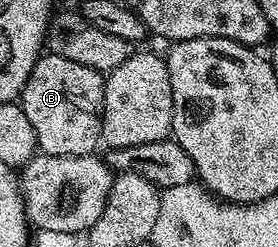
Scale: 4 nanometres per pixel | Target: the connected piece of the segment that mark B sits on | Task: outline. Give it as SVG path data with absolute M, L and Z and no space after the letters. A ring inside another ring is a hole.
M47 53L40 56L38 63L33 67L29 79L25 83L21 94L21 104L33 123L33 131L37 135L39 153L48 153L57 156L85 156L94 154L100 148L103 136L103 82L104 74L97 72L93 67L85 67L85 63L73 63L73 59L61 59L61 55Z

